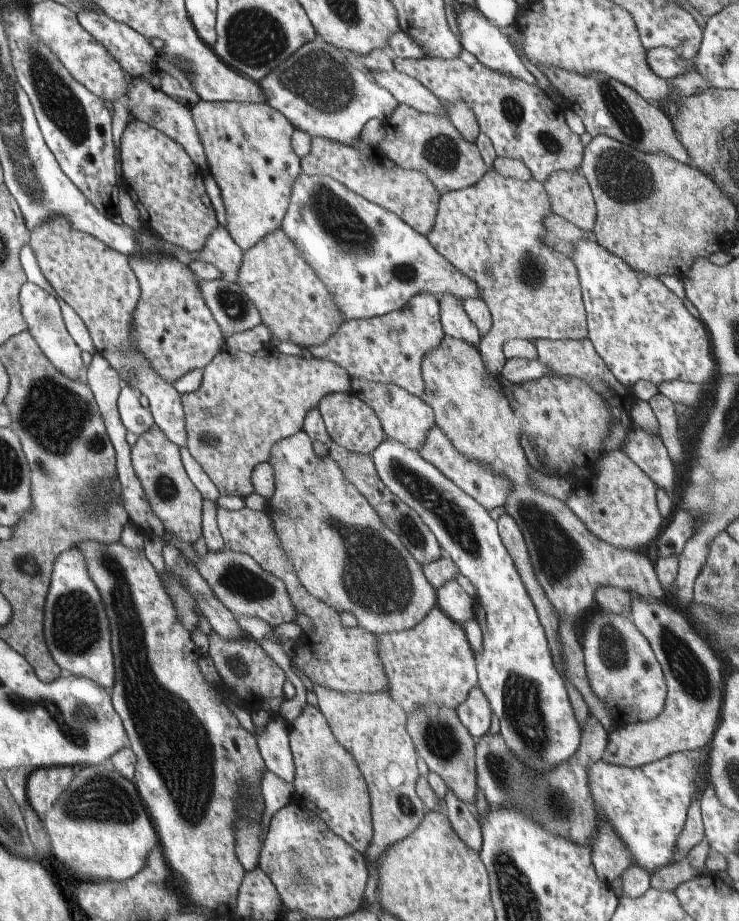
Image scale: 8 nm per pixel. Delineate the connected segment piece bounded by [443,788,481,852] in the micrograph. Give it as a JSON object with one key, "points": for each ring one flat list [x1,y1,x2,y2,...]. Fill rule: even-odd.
{"points":[[449,788,445,792,443,802,443,813,447,816,451,828,459,836,459,840,462,840,467,848,473,848,478,852,481,846,481,828,471,808,463,804]]}

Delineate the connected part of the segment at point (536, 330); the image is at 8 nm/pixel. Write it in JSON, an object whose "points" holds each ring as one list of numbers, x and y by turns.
{"points":[[486,171,475,184,440,194,431,230,424,236,440,256,477,286,479,299,489,309,491,328,477,345,483,366,489,374,499,376,505,361,500,348,507,340,581,340,587,336,577,269,569,257,553,250,550,244,541,240,541,235,545,234,541,220,547,214,552,214,551,206,540,182,533,178,515,180,495,171]]}

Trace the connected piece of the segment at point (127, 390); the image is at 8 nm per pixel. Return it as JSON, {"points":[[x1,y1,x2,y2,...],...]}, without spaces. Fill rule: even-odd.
{"points":[[123,384,116,400,119,418,126,432,131,432,137,437,145,434,154,424,149,409,139,404,138,396,138,392]]}

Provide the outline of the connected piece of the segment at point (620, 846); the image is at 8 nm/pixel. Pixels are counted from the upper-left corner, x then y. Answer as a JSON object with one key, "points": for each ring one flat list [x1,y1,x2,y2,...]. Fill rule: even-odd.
{"points":[[607,822,598,825,597,837,591,845,591,866,597,878,605,885,609,886,633,863,621,836,617,836]]}

